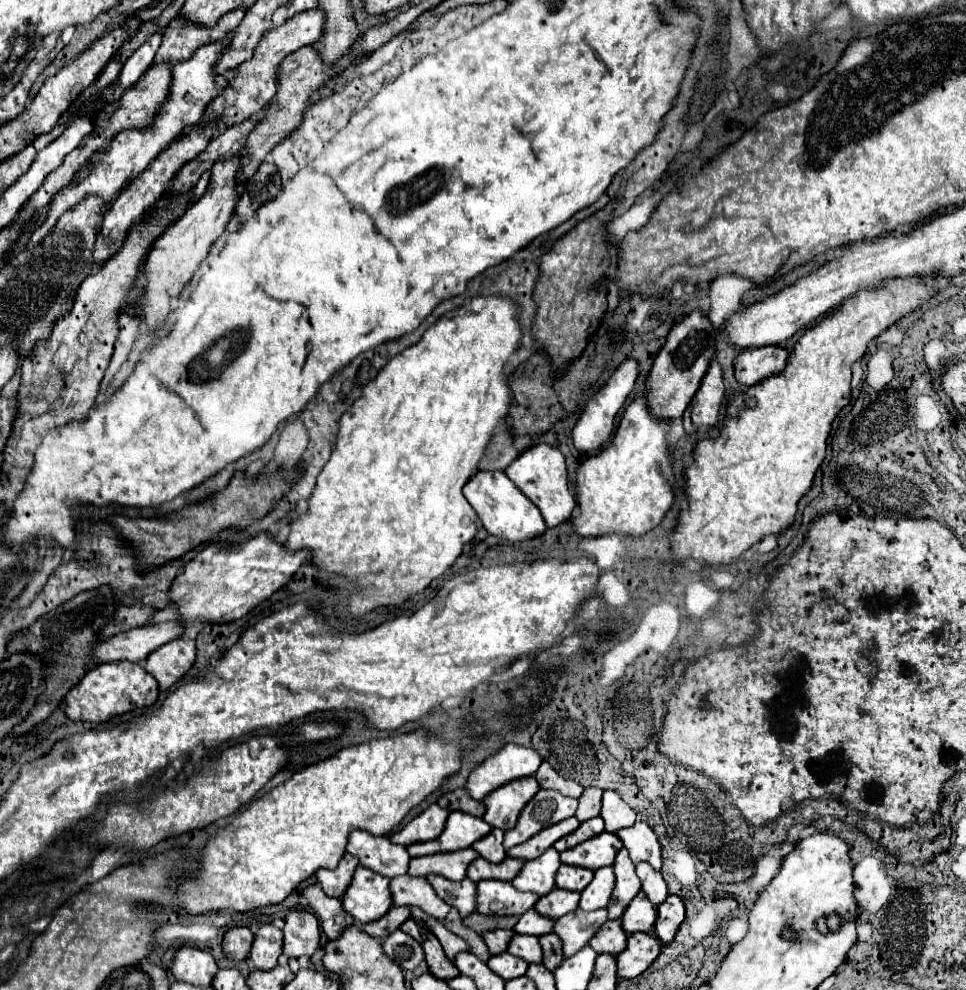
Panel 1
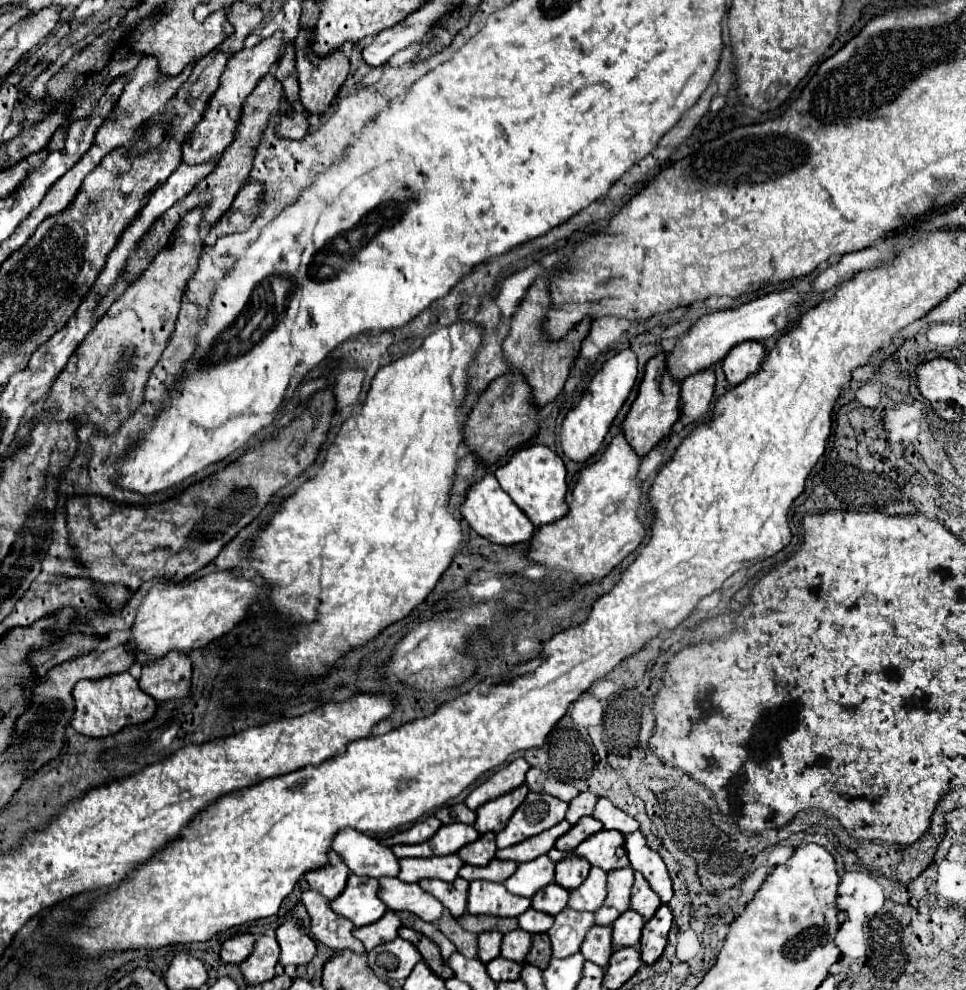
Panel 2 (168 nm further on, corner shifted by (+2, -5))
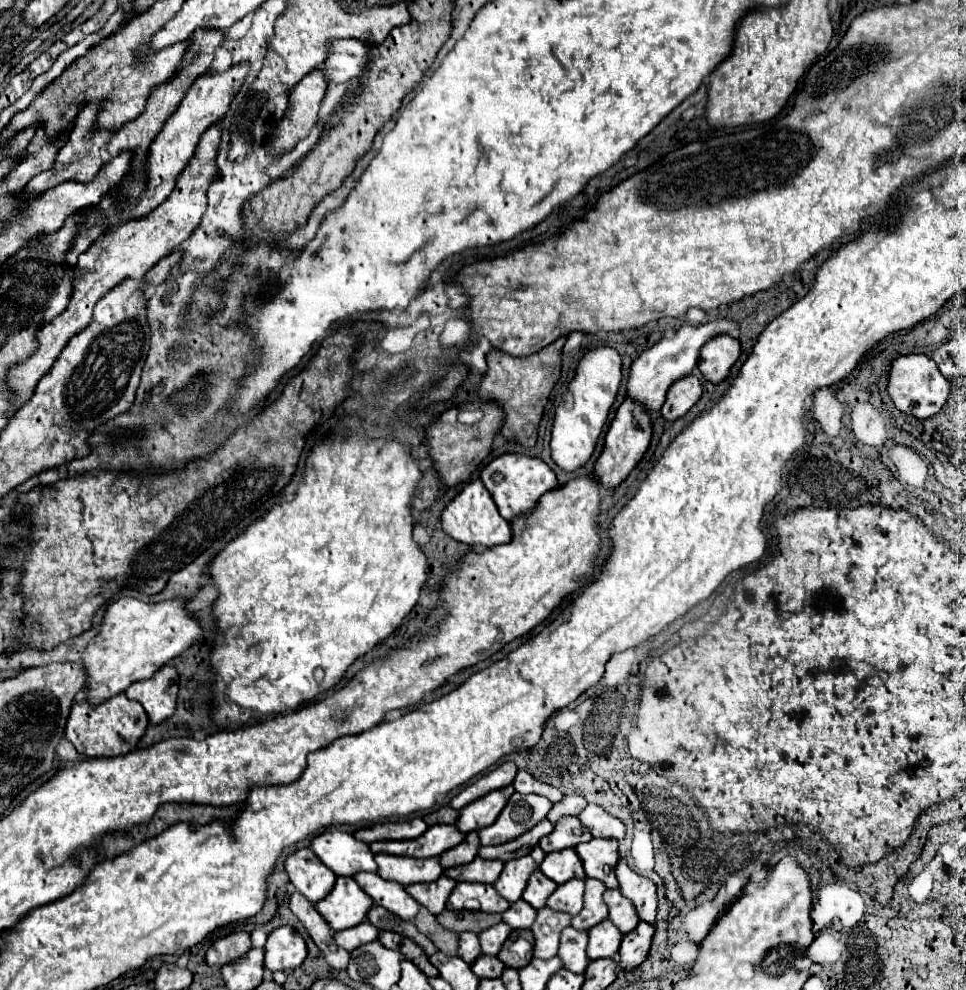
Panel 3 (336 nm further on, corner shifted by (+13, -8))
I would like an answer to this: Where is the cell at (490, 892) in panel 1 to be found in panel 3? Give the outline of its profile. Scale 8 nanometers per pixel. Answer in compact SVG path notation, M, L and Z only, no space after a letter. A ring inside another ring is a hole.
M457 883L453 889L451 897L447 899L447 909L449 911L483 911L483 913L503 913L509 909L509 901L499 897L495 893L493 885L467 885L467 883Z

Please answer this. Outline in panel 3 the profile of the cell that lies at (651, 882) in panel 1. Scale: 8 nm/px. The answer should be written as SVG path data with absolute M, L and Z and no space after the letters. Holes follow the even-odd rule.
M607 889L603 893L603 899L609 907L609 919L623 931L629 933L637 927L639 915L635 911L635 905L621 893L621 889Z

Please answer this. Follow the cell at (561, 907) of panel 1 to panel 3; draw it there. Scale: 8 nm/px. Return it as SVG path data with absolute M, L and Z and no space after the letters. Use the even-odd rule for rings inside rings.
M535 871L531 875L531 881L527 883L527 889L523 891L523 899L533 907L533 909L543 909L547 905L547 899L553 895L557 885L543 877L541 871Z

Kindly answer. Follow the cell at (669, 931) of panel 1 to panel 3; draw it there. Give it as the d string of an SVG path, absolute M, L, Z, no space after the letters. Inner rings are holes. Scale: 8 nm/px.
M641 921L637 929L633 929L631 933L623 935L623 941L619 947L619 965L623 971L635 969L647 959L653 935L655 935L655 925L645 921Z

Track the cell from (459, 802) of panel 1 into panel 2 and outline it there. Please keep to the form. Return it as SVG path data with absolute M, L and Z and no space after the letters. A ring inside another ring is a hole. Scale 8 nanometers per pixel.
M456 804L452 808L452 816L456 822L464 822L464 824L474 824L474 820L476 820L476 814L472 810L468 810L466 804Z

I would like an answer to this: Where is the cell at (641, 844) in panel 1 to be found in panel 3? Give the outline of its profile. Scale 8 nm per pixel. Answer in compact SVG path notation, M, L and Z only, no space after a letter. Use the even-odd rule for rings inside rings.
M625 855L619 857L615 873L619 879L619 889L623 889L623 895L627 895L627 899L631 899L635 903L641 921L655 923L655 917L657 917L657 885L649 877L633 871L629 867Z

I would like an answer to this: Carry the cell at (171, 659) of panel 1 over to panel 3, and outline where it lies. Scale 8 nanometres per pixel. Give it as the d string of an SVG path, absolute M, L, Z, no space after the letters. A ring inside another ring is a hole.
M165 665L163 669L159 669L159 673L155 673L155 677L135 681L125 691L125 695L143 705L151 723L161 723L169 719L175 711L177 681L179 681L177 669L171 665Z

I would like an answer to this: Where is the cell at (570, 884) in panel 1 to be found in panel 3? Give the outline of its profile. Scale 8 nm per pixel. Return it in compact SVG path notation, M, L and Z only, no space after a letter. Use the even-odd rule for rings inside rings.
M575 849L549 853L539 867L541 867L543 875L549 877L551 881L555 881L557 885L567 883L569 879L575 879L575 877L577 879L585 879L583 865L581 865L581 859L575 853Z

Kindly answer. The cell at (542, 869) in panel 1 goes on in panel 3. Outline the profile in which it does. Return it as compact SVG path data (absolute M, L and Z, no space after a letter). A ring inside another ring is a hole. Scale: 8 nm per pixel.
M531 855L507 861L503 873L499 875L499 879L495 881L493 887L497 889L497 893L503 899L515 903L515 901L521 899L521 893L527 887L527 881L529 881L531 873L537 871L537 869L539 869L539 865L533 861Z

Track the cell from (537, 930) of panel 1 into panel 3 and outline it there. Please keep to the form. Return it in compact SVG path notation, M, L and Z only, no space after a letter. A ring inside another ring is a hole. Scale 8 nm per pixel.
M523 899L513 903L511 909L503 913L503 921L513 929L531 929L531 925L535 923L535 917L537 917L537 911L531 909L531 905L527 905L527 901Z

